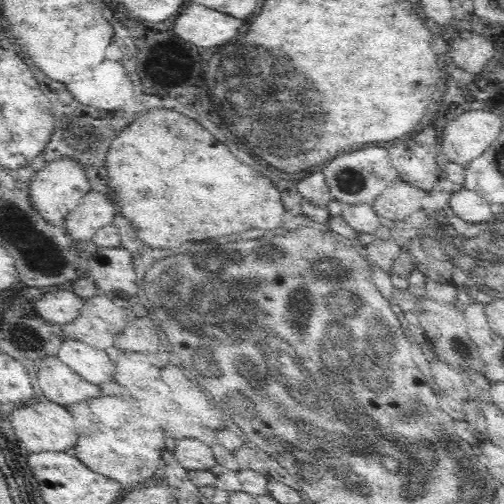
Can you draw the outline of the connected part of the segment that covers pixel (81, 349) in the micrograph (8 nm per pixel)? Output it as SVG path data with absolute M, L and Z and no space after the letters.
M65 339L56 356L92 384L110 382L116 372L114 362L110 361L105 350L77 340Z

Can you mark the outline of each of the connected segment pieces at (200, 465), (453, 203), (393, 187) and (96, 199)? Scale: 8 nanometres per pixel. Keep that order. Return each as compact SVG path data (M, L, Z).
M194 438L176 440L174 454L183 468L200 471L217 470L213 451L202 440L194 440Z
M464 188L453 193L448 205L456 216L469 223L483 223L493 215L490 202L477 192Z
M396 178L372 205L378 216L393 221L402 220L408 214L423 208L422 199L426 196L426 190Z
M90 191L75 205L64 220L64 226L74 240L90 240L106 225L112 225L116 203L103 191Z

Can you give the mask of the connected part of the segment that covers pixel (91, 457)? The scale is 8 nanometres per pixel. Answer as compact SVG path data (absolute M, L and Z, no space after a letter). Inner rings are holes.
M98 396L84 400L80 404L66 407L74 416L78 442L74 446L74 456L84 462L90 470L118 480L123 488L139 487L160 466L164 444L164 430L158 420L144 414L140 404L132 404L131 396Z

